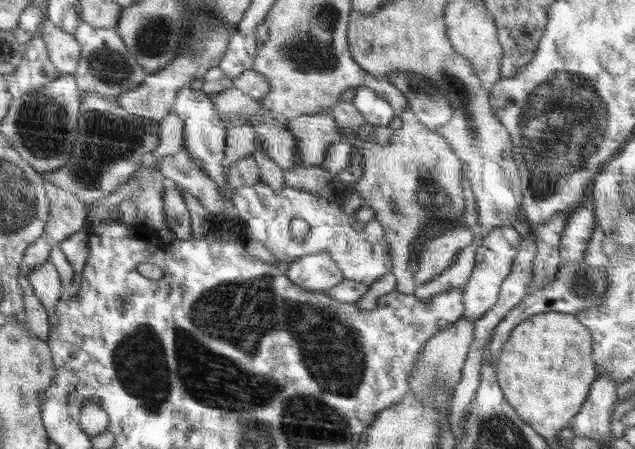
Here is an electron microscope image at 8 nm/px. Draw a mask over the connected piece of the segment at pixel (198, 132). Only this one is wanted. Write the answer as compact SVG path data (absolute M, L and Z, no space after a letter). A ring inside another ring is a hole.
M190 84L180 88L172 112L178 114L184 121L184 149L189 153L191 160L216 184L225 186L225 169L223 166L226 156L227 126L216 113L211 96L202 90L193 90Z

